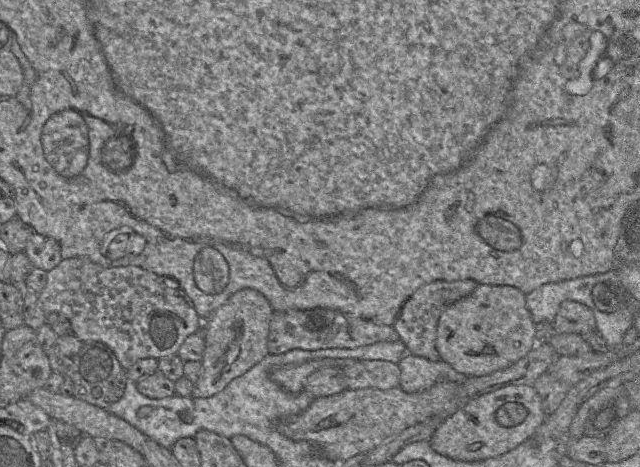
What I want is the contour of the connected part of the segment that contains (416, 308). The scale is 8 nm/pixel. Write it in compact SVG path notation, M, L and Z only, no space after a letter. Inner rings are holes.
M472 279L457 281L437 280L420 287L409 297L402 306L397 320L392 326L409 354L433 362L440 361L440 356L436 349L439 318L449 306L470 295L476 289L477 285L478 283Z

